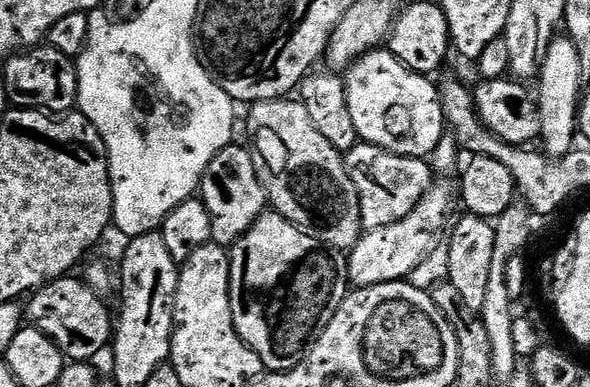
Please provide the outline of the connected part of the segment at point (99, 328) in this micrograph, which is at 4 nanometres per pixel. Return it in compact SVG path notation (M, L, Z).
M68 275L49 280L27 297L31 327L39 328L47 334L61 353L88 348L99 336L104 342L111 341L114 335L114 320L113 317L108 317L108 308L100 301L101 293L83 279L75 280Z

